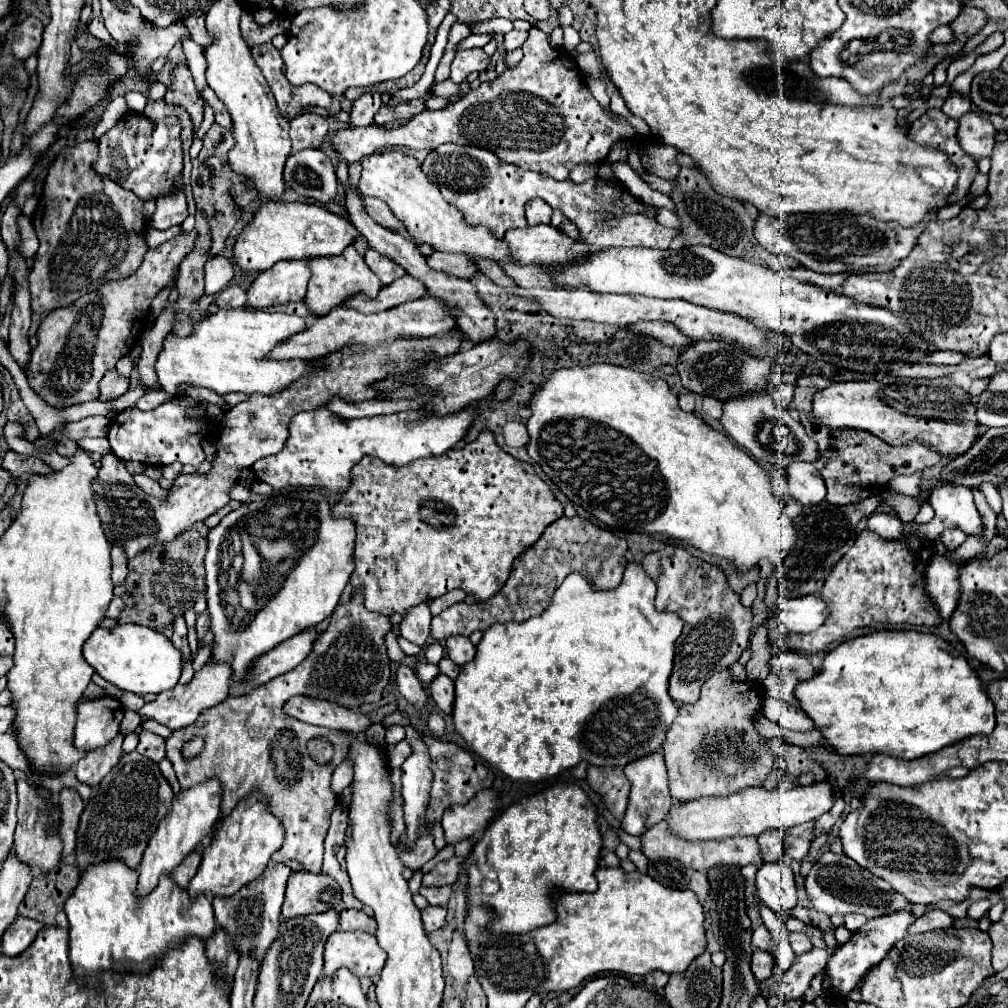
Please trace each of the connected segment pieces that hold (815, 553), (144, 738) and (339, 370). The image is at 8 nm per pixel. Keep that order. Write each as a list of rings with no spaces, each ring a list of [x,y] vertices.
[[[871,495],[869,499],[863,499],[861,503],[851,503],[843,507],[833,505],[817,505],[809,507],[795,519],[795,547],[793,551],[783,559],[779,567],[767,577],[767,595],[765,605],[769,615],[773,615],[775,599],[781,597],[801,597],[801,595],[817,595],[833,569],[833,565],[849,551],[849,547],[855,543],[857,537],[857,523],[863,515],[871,515],[881,501],[877,495]]]
[[[141,731],[137,751],[153,761],[161,761],[165,757],[165,741],[163,741],[163,737],[159,737],[151,731]]]
[[[459,335],[413,341],[397,339],[393,343],[383,343],[381,347],[343,347],[337,353],[329,353],[319,361],[313,361],[315,367],[305,377],[297,379],[297,383],[291,383],[283,391],[277,391],[277,395],[249,395],[247,401],[231,407],[221,421],[217,459],[213,469],[207,475],[179,475],[165,499],[147,495],[141,487],[137,487],[123,461],[113,453],[103,455],[103,465],[99,467],[97,479],[93,479],[97,515],[103,523],[103,529],[111,531],[111,543],[119,545],[127,559],[133,559],[153,543],[173,541],[183,531],[191,529],[197,521],[205,521],[209,515],[229,503],[229,487],[235,483],[243,467],[251,467],[257,459],[281,451],[289,437],[287,425],[295,413],[323,407],[333,395],[339,395],[347,401],[375,399],[377,391],[369,389],[371,383],[393,377],[395,373],[407,373],[409,369],[417,367],[421,359],[431,357],[431,353],[435,357],[453,355],[459,351],[459,345]]]

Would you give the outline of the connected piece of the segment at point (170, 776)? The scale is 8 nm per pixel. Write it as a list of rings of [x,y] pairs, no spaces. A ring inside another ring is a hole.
[[[163,759],[163,761],[159,763],[159,769],[161,769],[163,777],[169,781],[169,785],[173,787],[173,791],[175,791],[175,793],[179,793],[181,789],[179,789],[179,783],[177,783],[177,777],[175,777],[175,771],[173,771],[171,761],[169,761],[169,759]]]

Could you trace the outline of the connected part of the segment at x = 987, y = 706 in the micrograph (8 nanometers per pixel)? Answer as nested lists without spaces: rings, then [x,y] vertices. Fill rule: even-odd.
[[[875,631],[841,643],[825,655],[819,675],[797,685],[797,699],[823,733],[825,743],[845,755],[887,753],[899,759],[917,759],[971,735],[991,735],[995,729],[995,707],[985,695],[979,673],[965,657],[931,649],[931,635],[921,631]]]

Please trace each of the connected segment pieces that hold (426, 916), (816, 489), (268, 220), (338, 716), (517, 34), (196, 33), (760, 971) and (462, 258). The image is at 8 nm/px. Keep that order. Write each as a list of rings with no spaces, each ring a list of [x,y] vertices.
[[[429,905],[425,911],[421,911],[421,915],[423,915],[425,933],[433,933],[433,931],[437,931],[437,929],[443,927],[447,909],[445,909],[445,907],[431,907],[431,905]]]
[[[791,463],[787,467],[789,495],[803,505],[817,505],[825,499],[825,483],[813,463]]]
[[[267,201],[255,215],[243,225],[239,237],[233,243],[233,263],[243,271],[261,273],[273,267],[277,261],[297,261],[323,255],[341,255],[347,245],[359,237],[359,231],[343,217],[337,217],[329,209],[313,203],[281,203]]]
[[[297,695],[289,699],[289,703],[285,703],[285,713],[299,721],[321,725],[327,729],[337,729],[337,731],[359,733],[371,727],[369,717],[359,711],[337,707],[325,699],[309,699],[305,695]]]
[[[513,29],[513,31],[509,31],[509,33],[503,37],[503,47],[505,47],[507,53],[511,53],[511,51],[519,49],[525,39],[527,39],[527,31],[515,31],[515,29]]]
[[[189,17],[189,19],[183,19],[183,25],[189,27],[189,33],[191,33],[191,39],[195,43],[199,43],[201,47],[205,47],[211,39],[205,35],[205,19],[203,17]]]
[[[761,949],[753,951],[751,969],[753,969],[753,975],[755,975],[757,981],[769,979],[773,975],[773,967],[775,967],[775,959],[769,951],[761,951]]]
[[[433,251],[427,257],[427,265],[433,271],[441,271],[441,273],[447,273],[447,275],[453,275],[453,277],[461,277],[461,279],[469,279],[477,271],[475,263],[467,255],[461,255],[461,253],[439,253],[439,251]]]

